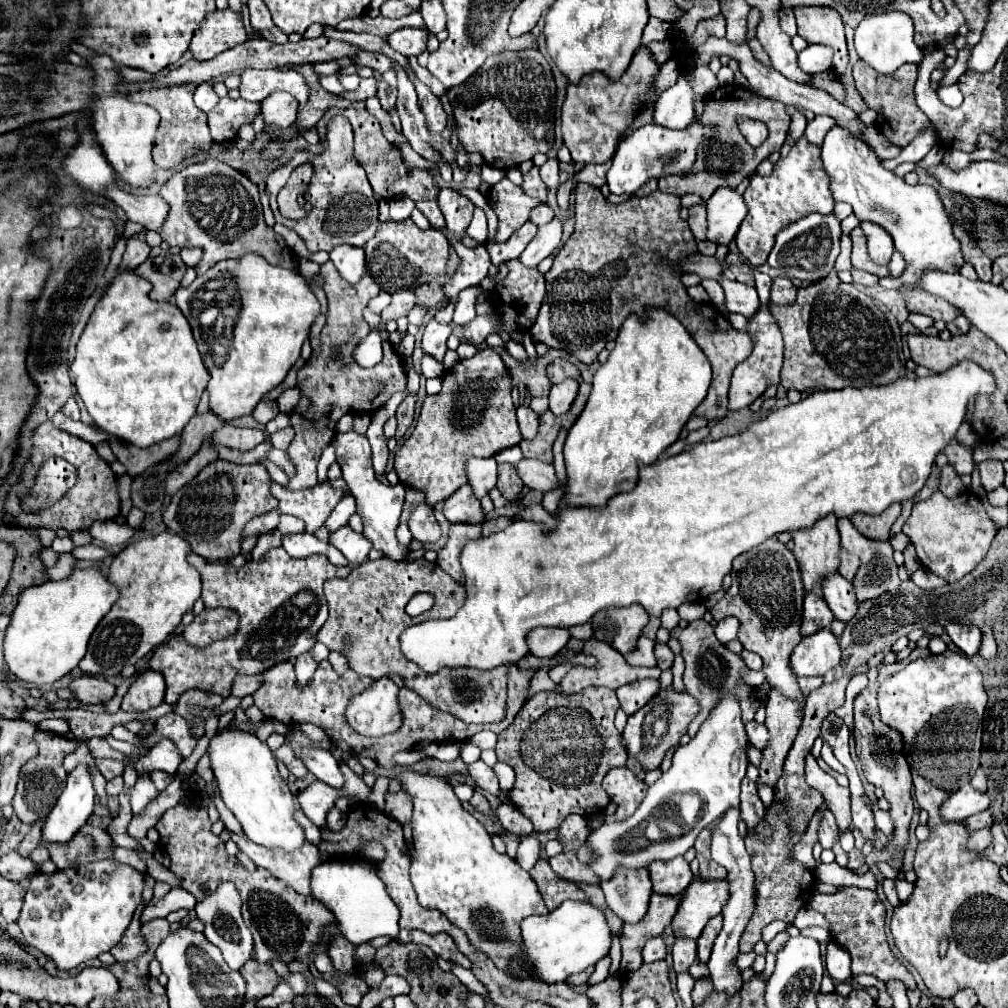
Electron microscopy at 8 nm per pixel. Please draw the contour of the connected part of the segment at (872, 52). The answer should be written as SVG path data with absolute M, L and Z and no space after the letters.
M901 11L865 17L855 29L855 49L865 63L883 75L895 73L905 63L923 61L923 49L919 49L913 41L913 21Z

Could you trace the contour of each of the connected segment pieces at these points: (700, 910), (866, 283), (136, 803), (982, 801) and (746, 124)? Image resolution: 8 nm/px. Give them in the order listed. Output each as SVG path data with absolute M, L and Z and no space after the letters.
M693 881L671 921L675 937L697 939L707 921L721 913L729 901L729 883L723 881Z
M851 269L853 273L853 279L857 285L863 285L863 287L875 287L879 283L879 279L867 271L859 271L859 269Z
M137 779L133 795L131 795L131 803L133 803L133 813L141 815L143 809L155 799L155 785L151 783L151 779Z
M963 785L957 793L953 793L941 807L941 815L945 821L957 821L957 819L967 819L975 813L981 813L989 809L991 799L985 791L975 789L973 785Z
M739 119L739 129L741 133L759 133L759 139L765 139L763 133L767 133L767 127L761 121L753 119Z

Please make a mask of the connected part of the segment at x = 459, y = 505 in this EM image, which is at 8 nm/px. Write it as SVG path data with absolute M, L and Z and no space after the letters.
M463 485L461 489L457 489L445 501L443 515L451 523L483 523L485 521L481 503L477 501L477 497L473 497L473 489L469 489L469 485Z

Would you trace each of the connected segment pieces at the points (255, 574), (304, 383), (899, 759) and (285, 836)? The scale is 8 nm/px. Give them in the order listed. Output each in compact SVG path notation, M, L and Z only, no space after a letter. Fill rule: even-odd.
M281 547L271 549L261 563L251 561L241 569L235 569L227 563L205 561L195 553L189 555L189 563L201 573L201 598L205 608L219 605L231 607L239 613L241 625L235 637L227 637L221 643L215 641L207 649L195 649L187 645L181 635L173 635L157 647L149 667L163 673L167 683L165 703L169 705L175 705L187 689L203 689L227 697L235 673L255 675L273 667L275 663L289 661L289 657L299 657L313 649L305 641L315 641L315 635L329 615L323 583L333 577L345 579L351 573L351 567L335 567L325 555L295 559L289 557Z
M389 341L383 343L383 361L375 365L373 369L361 369L355 367L355 363L344 363L339 350L332 352L331 357L325 365L312 365L308 361L297 374L297 383L301 389L301 401L293 409L291 427L295 429L295 439L291 441L287 455L295 463L295 475L289 479L289 489L307 489L317 485L317 461L323 453L323 449L329 445L329 441L335 435L335 423L341 415L349 411L373 411L381 409L391 395L397 391L407 391L407 373L401 355L391 347ZM343 369L357 369L357 375L343 373Z
M913 649L913 653L891 665L891 663L885 663L881 661L877 665L879 669L879 675L873 683L869 683L857 697L855 697L855 723L853 723L853 737L855 737L855 745L857 745L857 755L859 755L859 761L861 761L861 767L863 767L863 773L867 777L867 781L875 787L881 787L883 793L885 793L885 799L889 801L891 809L891 819L895 823L895 835L889 839L889 843L893 845L899 845L899 847L905 847L907 841L909 841L909 835L907 835L907 829L909 829L909 823L911 823L911 815L913 815L913 803L911 803L911 787L913 787L913 779L911 779L911 769L909 769L909 763L907 763L907 757L905 757L905 741L901 737L901 733L897 733L893 727L885 725L881 721L881 715L877 713L877 687L881 681L885 681L885 677L891 677L893 673L901 671L907 663L911 661L917 661L917 659L925 659L929 657L931 651L929 649Z
M225 729L221 735L211 739L209 755L221 799L233 811L251 841L285 853L291 853L305 843L305 831L295 821L297 803L287 787L287 781L283 781L277 771L275 755L263 741L259 741L259 737L237 729Z

